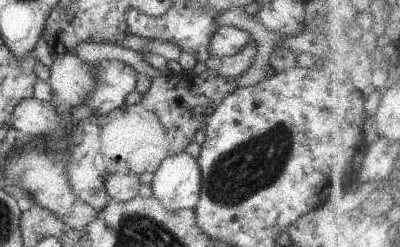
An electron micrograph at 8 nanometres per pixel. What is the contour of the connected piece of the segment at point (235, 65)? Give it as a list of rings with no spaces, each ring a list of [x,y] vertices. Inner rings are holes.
[[[250,39],[236,54],[227,57],[212,57],[205,64],[219,75],[234,79],[252,66],[256,56],[256,41]]]

